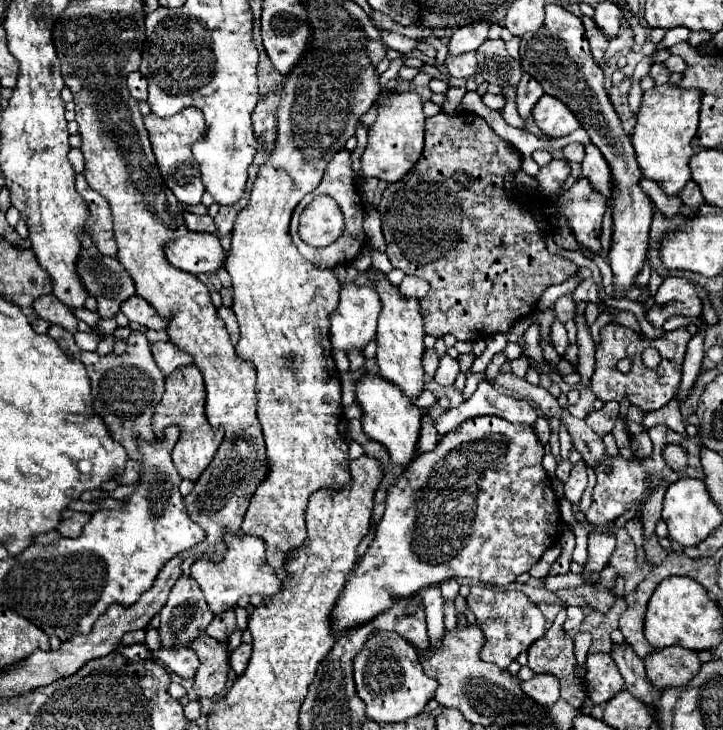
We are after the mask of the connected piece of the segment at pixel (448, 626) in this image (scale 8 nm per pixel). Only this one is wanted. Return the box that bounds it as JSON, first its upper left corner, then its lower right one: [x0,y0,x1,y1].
[445,602,457,632]

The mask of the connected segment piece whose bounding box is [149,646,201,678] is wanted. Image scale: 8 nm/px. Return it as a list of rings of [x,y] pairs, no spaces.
[[[176,646],[158,651],[150,651],[149,659],[163,660],[165,666],[171,668],[175,674],[179,674],[181,678],[193,678],[197,668],[199,668],[199,664],[201,664],[195,650],[191,650],[191,648],[178,648]]]

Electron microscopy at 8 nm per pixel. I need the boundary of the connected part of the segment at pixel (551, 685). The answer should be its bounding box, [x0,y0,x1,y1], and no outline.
[521,674,559,708]

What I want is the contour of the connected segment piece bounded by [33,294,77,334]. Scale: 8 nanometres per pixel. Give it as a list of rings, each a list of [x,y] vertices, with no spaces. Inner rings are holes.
[[[53,294],[41,296],[41,298],[37,298],[33,302],[33,308],[35,308],[39,318],[65,328],[71,334],[77,332],[77,318],[75,318],[75,314],[65,304],[61,304],[57,296],[53,296]]]

